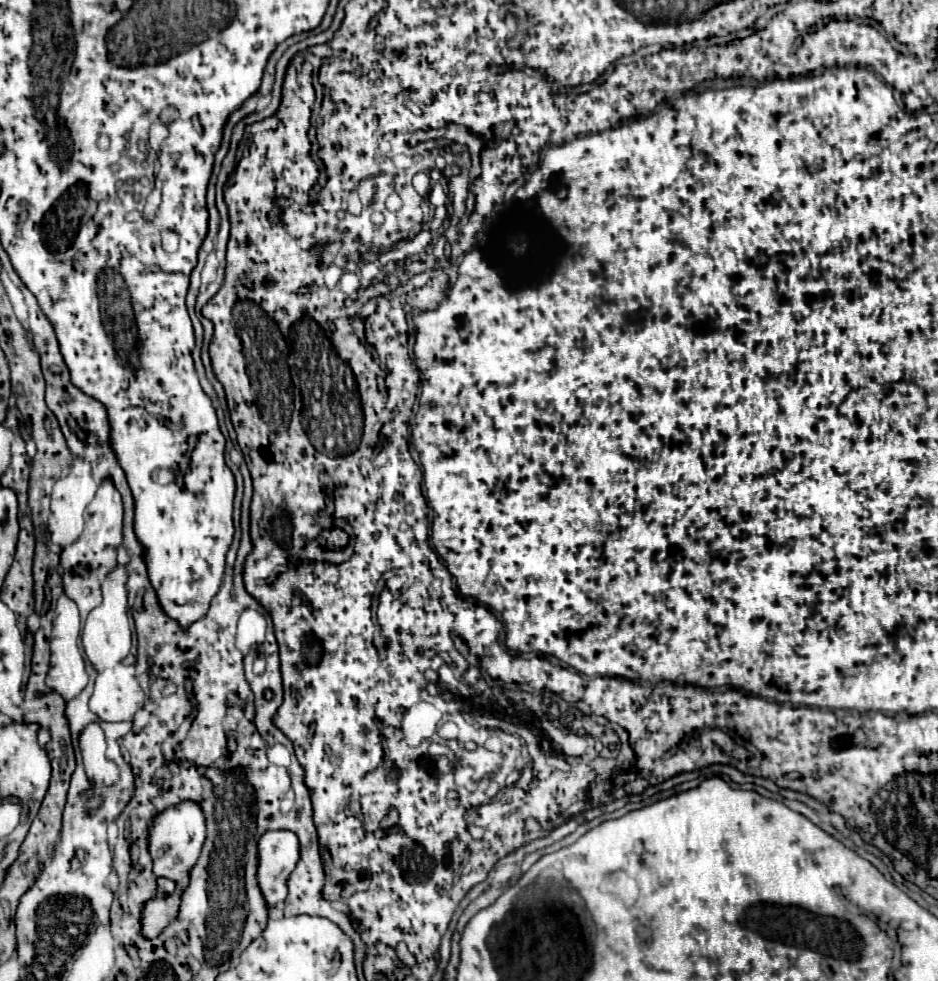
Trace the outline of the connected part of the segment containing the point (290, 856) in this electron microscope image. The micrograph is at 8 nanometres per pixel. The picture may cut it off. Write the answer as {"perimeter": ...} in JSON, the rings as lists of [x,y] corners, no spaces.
{"perimeter":[[[289,830],[265,832],[259,840],[259,862],[267,862],[265,866],[285,868],[285,872],[293,872],[299,860],[299,842],[297,836]]]}

